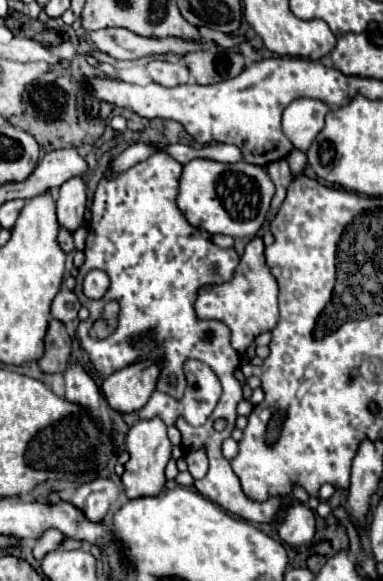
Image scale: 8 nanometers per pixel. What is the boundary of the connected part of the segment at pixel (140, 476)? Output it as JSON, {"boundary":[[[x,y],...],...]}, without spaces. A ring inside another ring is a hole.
{"boundary":[[[161,418],[137,420],[127,432],[127,450],[131,460],[125,464],[125,474],[121,476],[123,490],[129,498],[157,496],[165,484],[165,466],[171,460],[171,440],[167,436],[167,426]]]}

